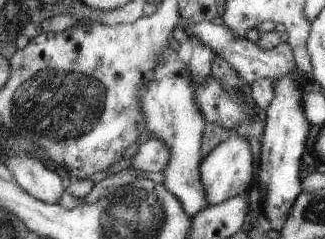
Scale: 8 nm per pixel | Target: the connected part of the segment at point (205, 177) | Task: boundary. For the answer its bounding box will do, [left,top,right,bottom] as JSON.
[199,133,252,205]

